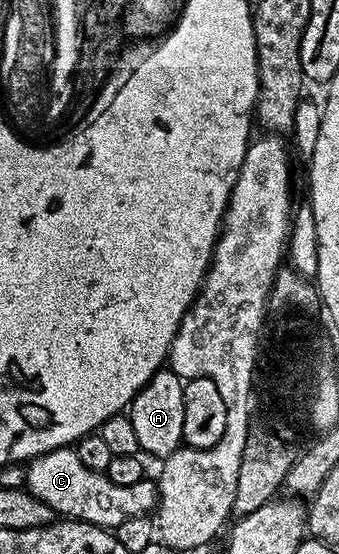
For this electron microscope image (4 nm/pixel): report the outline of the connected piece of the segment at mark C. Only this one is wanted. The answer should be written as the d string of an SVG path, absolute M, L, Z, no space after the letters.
M59 447L27 464L24 472L26 490L46 501L52 511L60 517L80 519L90 525L115 529L130 517L148 515L155 512L158 502L158 487L151 478L145 477L134 485L114 485L107 474L86 469L82 457L72 447Z

